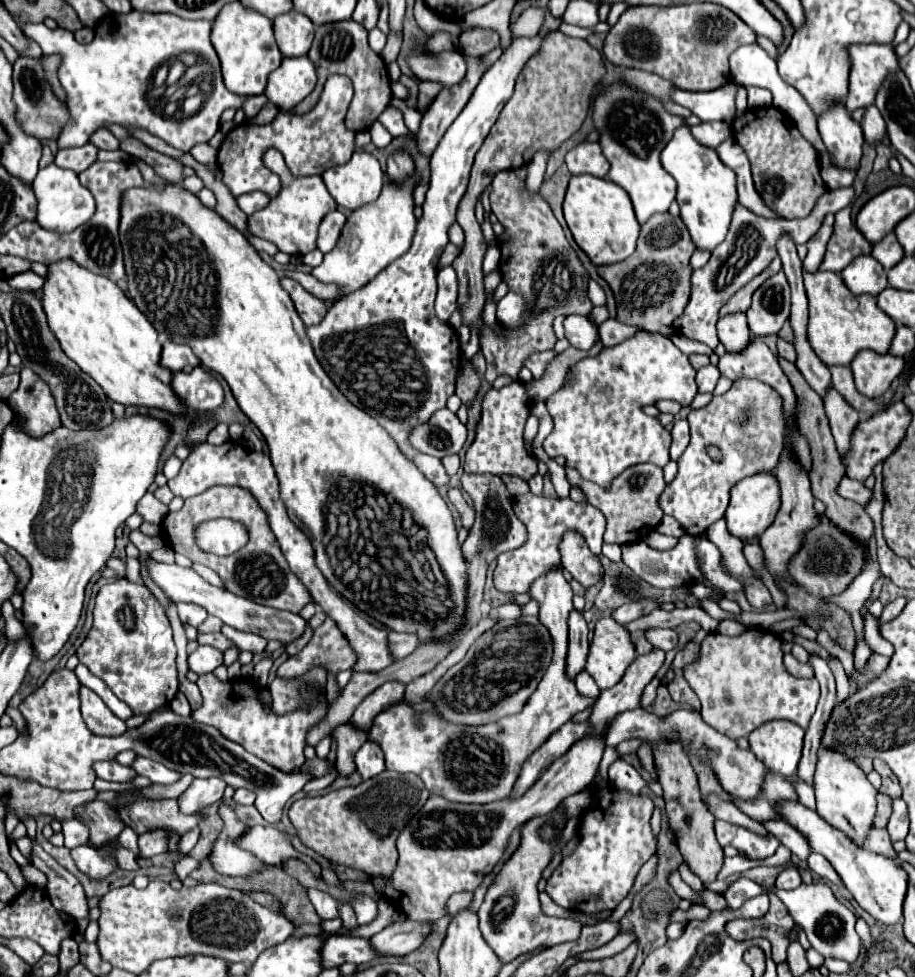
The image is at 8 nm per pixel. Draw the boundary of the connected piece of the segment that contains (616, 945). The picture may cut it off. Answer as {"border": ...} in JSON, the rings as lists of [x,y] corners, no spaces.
{"border":[[[617,934],[611,942],[607,942],[605,946],[597,948],[597,950],[591,950],[591,952],[583,952],[579,954],[577,958],[581,960],[601,960],[601,958],[609,958],[609,956],[615,956],[619,952],[623,952],[631,942],[633,942],[633,934]]]}

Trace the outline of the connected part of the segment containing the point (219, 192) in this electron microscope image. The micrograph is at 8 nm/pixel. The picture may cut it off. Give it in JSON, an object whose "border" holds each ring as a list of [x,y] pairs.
{"border":[[[185,154],[181,158],[181,162],[185,166],[193,166],[197,170],[197,176],[205,182],[205,186],[217,196],[217,206],[215,212],[219,212],[223,216],[223,220],[227,220],[229,224],[233,224],[237,230],[241,230],[245,236],[251,236],[247,230],[247,216],[241,212],[241,208],[237,206],[233,194],[229,194],[229,190],[225,188],[225,184],[221,180],[217,180],[205,166],[201,166],[199,162],[193,160],[191,154]]]}

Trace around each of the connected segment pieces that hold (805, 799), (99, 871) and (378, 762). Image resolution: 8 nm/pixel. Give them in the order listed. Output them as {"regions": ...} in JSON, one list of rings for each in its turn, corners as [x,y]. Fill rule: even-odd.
{"regions":[[[[799,782],[799,784],[795,786],[795,790],[797,790],[797,794],[799,794],[799,802],[801,802],[803,806],[807,806],[807,808],[815,810],[815,796],[813,796],[813,786],[809,786],[809,784],[805,784],[805,782]]],[[[77,846],[71,850],[71,858],[75,860],[79,872],[89,876],[91,880],[103,880],[113,872],[113,868],[117,868],[117,860],[115,860],[113,850],[107,846],[105,846],[105,850],[111,854],[109,858],[103,858],[95,848]]],[[[367,740],[355,754],[355,764],[357,764],[357,772],[363,776],[363,780],[369,780],[369,778],[381,774],[385,770],[385,758],[383,758],[383,752],[377,746],[377,742]]]]}

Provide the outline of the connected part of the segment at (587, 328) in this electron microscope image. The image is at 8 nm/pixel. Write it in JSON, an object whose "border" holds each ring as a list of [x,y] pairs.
{"border":[[[567,316],[565,320],[565,336],[571,342],[571,346],[579,350],[591,350],[591,346],[599,340],[597,326],[591,324],[585,316]]]}

